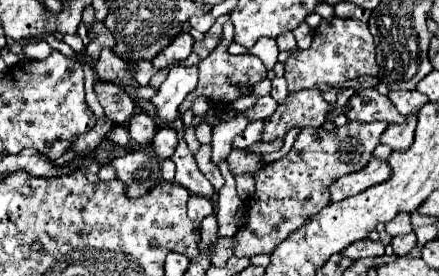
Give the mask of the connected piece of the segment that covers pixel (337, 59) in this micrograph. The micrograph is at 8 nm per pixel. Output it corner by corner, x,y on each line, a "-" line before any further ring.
337,16
327,18
319,24
311,48
293,52
285,62
285,80
289,84
289,92
313,88
315,84
335,86
361,76
377,76
377,72
379,70
375,64
375,44
367,24
353,18
343,20

